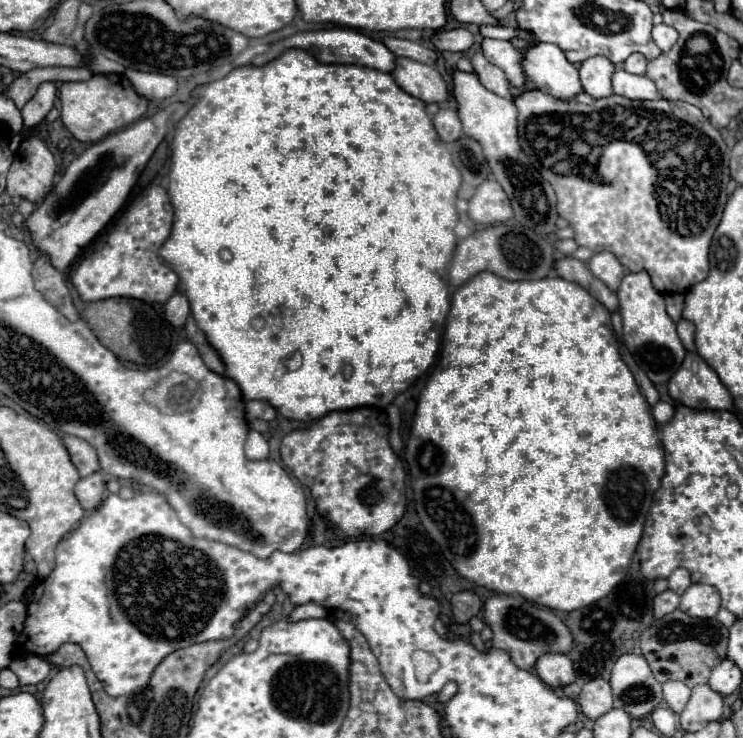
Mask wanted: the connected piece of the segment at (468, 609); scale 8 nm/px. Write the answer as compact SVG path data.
M472 591L456 593L456 595L450 599L450 605L452 605L454 619L456 619L458 623L468 623L468 619L474 617L474 615L478 615L478 611L482 609L480 597L474 595Z

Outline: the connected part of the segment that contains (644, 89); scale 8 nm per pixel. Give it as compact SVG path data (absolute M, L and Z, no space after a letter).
M616 69L614 73L614 93L634 99L634 101L646 101L646 99L658 99L656 85L646 75L632 75L624 69Z

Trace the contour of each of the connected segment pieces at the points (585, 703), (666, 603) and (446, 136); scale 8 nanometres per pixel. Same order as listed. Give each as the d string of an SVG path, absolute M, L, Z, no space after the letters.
M604 679L588 681L578 697L578 703L582 707L582 713L588 719L598 719L606 711L612 709L612 689L610 683Z
M670 589L658 593L654 597L654 607L652 607L654 609L654 619L662 619L664 615L676 611L678 609L678 603L680 603L680 595L678 593L674 593Z
M442 107L434 115L432 123L434 123L434 129L438 131L438 135L440 135L440 139L444 143L452 143L452 141L456 141L456 139L462 137L462 123L460 123L456 111L452 111L448 107Z

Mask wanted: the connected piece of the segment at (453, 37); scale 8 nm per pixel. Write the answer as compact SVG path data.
M444 29L432 37L432 43L440 51L462 53L462 51L468 51L472 47L474 37L468 29Z

